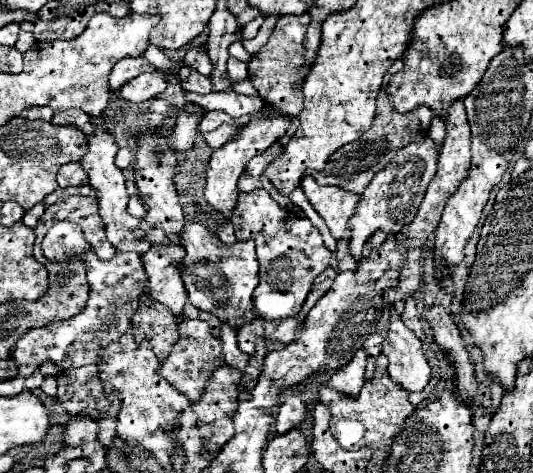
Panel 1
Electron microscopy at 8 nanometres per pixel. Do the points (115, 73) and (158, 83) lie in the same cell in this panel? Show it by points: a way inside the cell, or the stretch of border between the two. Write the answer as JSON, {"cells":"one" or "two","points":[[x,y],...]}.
{"cells":"two","points":[[117,95],[120,88],[123,88],[124,84],[127,84],[130,80],[136,79],[136,76],[155,70]]}

